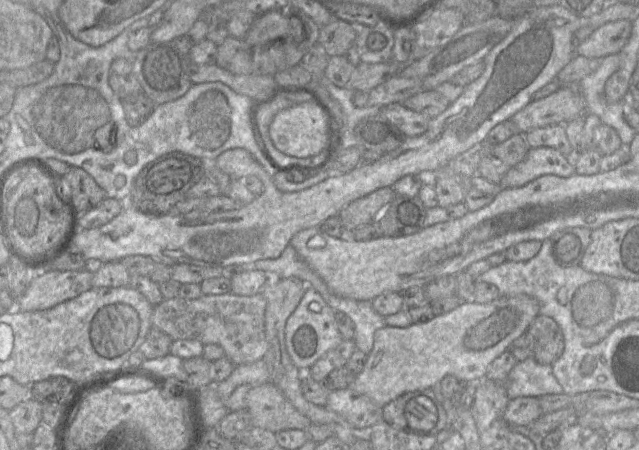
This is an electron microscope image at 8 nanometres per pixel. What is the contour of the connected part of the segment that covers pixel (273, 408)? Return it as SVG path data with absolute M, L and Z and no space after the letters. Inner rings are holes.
M271 382L249 390L246 395L246 410L251 416L253 427L273 433L288 429L307 432L312 424Z

